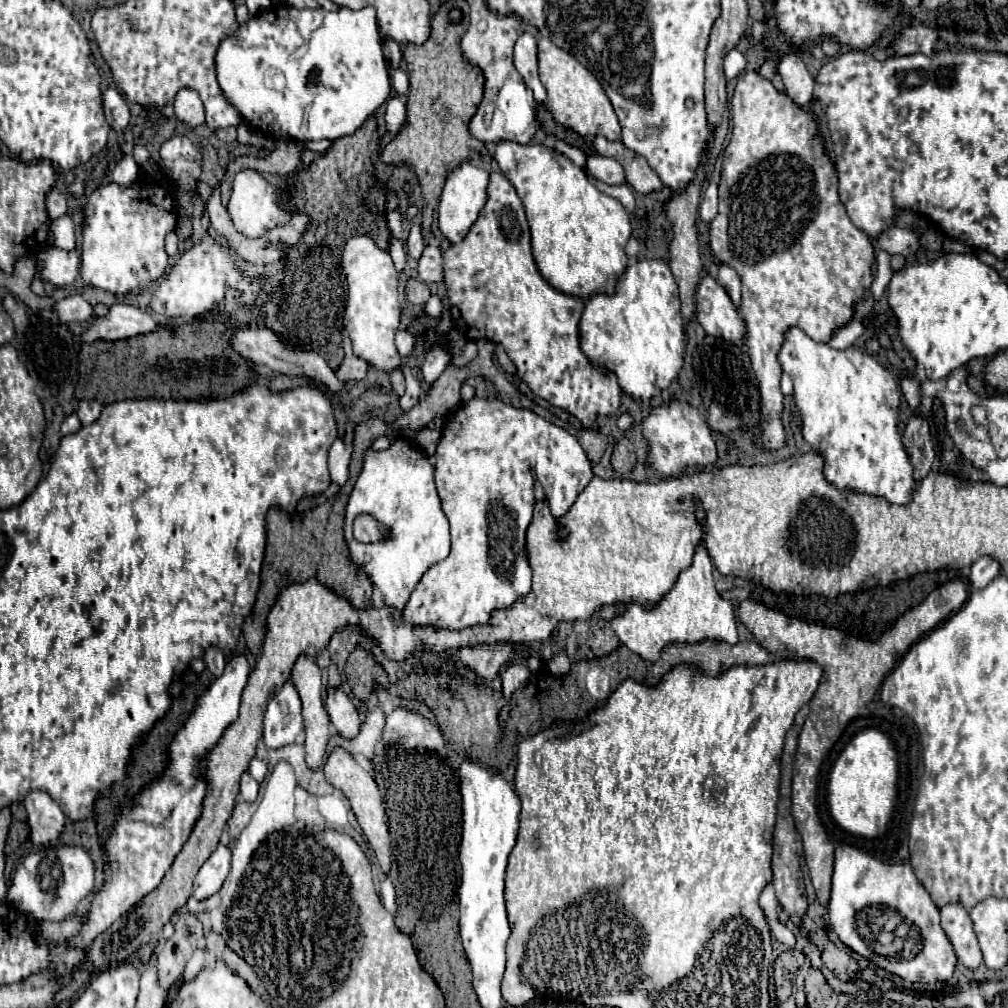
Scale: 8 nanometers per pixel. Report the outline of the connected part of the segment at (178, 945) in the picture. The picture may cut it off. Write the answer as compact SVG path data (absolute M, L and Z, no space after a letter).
M180 911L178 919L174 919L174 935L166 941L162 953L158 955L158 975L160 985L170 989L184 971L186 961L198 949L202 933L200 919L190 911Z

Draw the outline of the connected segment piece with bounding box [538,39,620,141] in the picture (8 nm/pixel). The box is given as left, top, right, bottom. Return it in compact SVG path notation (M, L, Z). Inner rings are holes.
M550 39L538 41L538 63L540 63L540 79L548 91L546 107L554 115L558 123L574 129L580 135L602 135L610 141L620 139L620 123L612 109L610 99L606 97L598 79L582 67L576 57L554 45Z

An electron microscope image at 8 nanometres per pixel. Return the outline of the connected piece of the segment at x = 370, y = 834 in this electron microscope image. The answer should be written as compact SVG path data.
M340 747L334 749L334 751L328 755L328 759L326 759L326 763L324 763L324 775L326 775L326 781L328 781L330 785L334 785L336 789L340 789L340 791L346 795L346 799L350 801L350 807L352 807L352 811L354 811L354 815L356 815L356 819L358 819L358 823L360 823L360 827L362 827L362 831L364 831L366 841L368 841L370 847L374 849L374 855L376 855L376 859L378 859L382 871L388 875L388 873L390 873L390 865L392 865L392 845L388 818L386 811L384 811L382 795L380 795L380 791L378 791L376 781L356 763L356 759L354 759L350 753L346 753L346 751L340 749Z

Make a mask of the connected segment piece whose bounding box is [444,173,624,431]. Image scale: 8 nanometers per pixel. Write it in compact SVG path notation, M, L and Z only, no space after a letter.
M490 173L488 201L480 211L480 217L462 239L462 243L450 245L444 253L444 283L448 291L448 301L452 305L450 313L454 329L470 341L484 337L492 343L500 343L506 349L508 357L514 361L518 375L538 397L574 415L588 431L594 429L596 417L608 417L620 409L620 399L624 393L618 385L618 377L612 371L600 371L580 349L578 323L584 311L584 299L556 291L540 275L532 257L530 229L526 223L522 201L516 195L514 185L502 173Z

